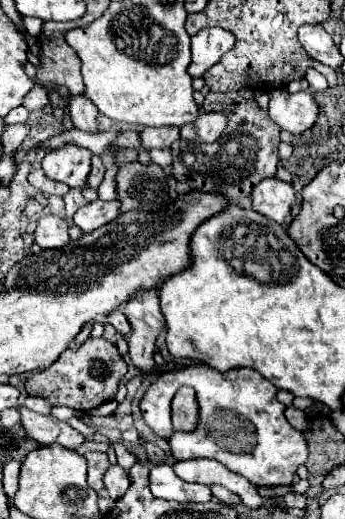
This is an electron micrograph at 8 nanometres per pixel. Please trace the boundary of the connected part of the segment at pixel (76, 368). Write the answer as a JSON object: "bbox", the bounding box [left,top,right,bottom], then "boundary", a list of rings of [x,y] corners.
{"bbox":[24,339,126,411],"boundary":[[[88,339],[76,349],[66,349],[48,369],[32,373],[24,385],[28,395],[44,397],[52,405],[66,405],[74,411],[90,411],[116,397],[118,383],[124,373],[126,363],[114,343],[106,339]]]}

